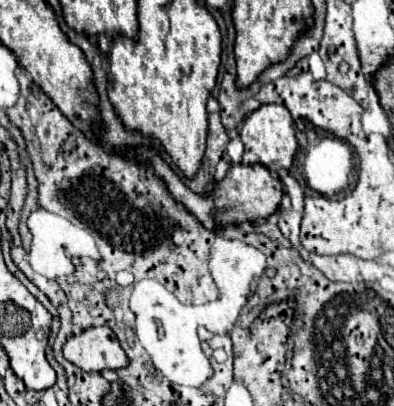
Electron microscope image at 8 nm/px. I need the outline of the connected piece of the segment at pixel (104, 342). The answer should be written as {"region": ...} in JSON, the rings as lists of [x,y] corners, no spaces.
{"region":[[[89,327],[81,335],[73,335],[63,355],[87,373],[101,373],[105,369],[117,371],[129,365],[129,359],[109,327]]]}

